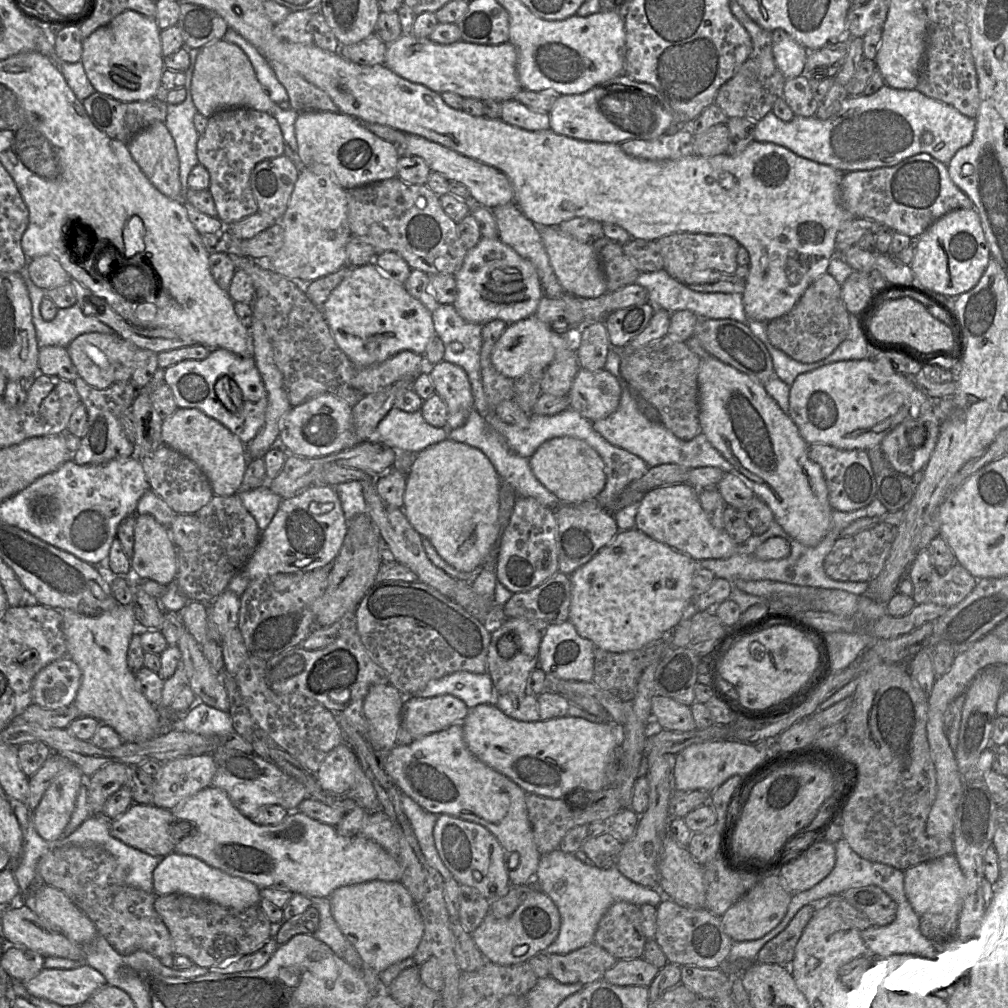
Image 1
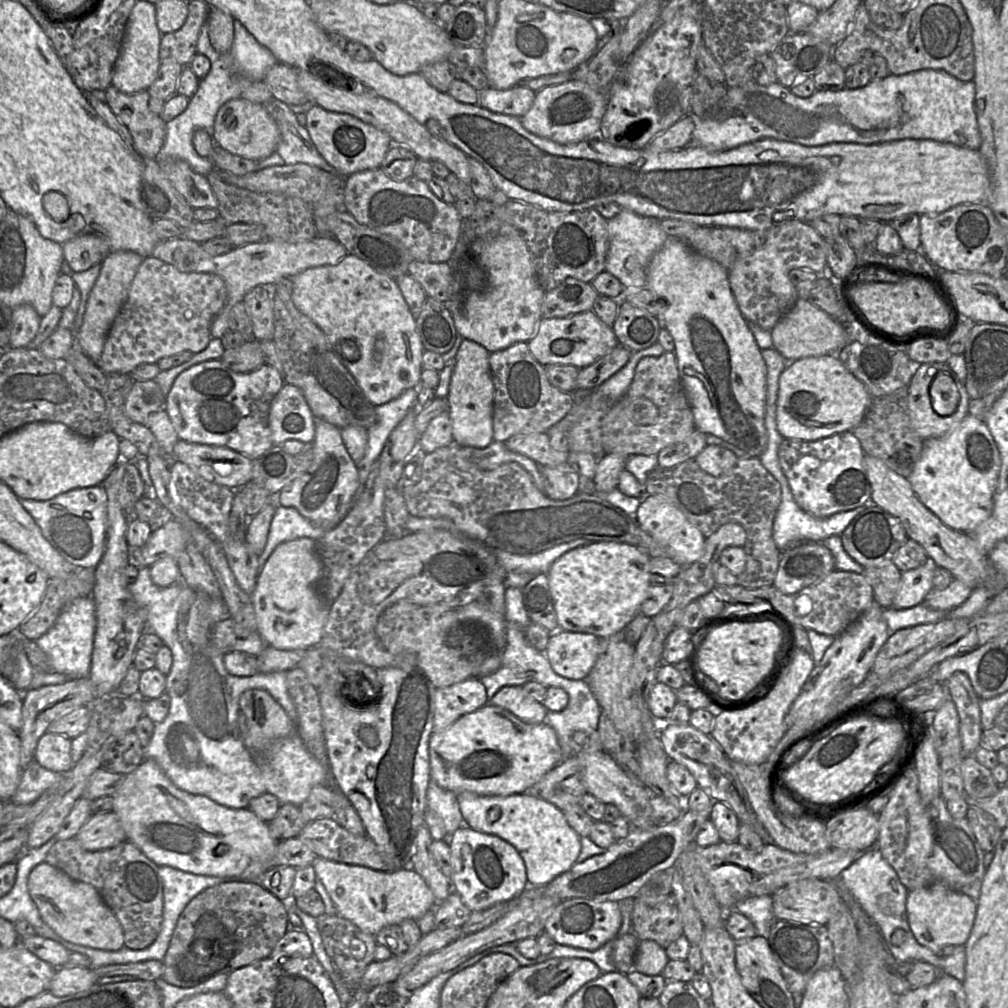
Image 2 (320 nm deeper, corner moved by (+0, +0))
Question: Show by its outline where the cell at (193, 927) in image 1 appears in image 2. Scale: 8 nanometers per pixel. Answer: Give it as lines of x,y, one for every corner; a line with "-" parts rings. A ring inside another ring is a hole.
231,880
211,886
191,899
180,914
163,959
164,972
161,978
171,985
189,988
216,974
230,974
267,958
287,932
287,923
285,903
260,885
259,881

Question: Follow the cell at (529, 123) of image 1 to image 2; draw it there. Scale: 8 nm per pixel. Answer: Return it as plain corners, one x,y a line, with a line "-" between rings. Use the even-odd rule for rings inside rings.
524,85
507,90
487,87
478,91
478,104
492,112
522,117
531,108
536,92

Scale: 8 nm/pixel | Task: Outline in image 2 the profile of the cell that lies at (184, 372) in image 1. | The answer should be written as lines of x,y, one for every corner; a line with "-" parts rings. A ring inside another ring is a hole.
220,359
209,360
193,365
178,375
166,397
165,411
179,439
229,448
256,460
274,446
268,421
269,409
283,385
281,374
268,364
251,372
237,373

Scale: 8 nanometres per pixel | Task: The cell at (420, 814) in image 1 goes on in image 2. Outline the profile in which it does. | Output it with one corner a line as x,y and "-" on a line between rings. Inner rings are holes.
430,780
427,788
427,809
435,811
444,821
449,836
463,824
457,794

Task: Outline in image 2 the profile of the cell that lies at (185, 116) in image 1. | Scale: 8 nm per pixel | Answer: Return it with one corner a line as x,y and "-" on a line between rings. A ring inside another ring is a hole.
234,19
234,39
231,49
226,53
218,53
209,40
207,21
202,25
197,42
197,53
202,54
210,60
211,67
208,74
199,81
198,89
189,99
187,108
171,121
166,123
166,135
164,144
155,158
172,159
177,158
185,161
191,169
203,176
206,176
215,168
210,158
204,158
197,154
192,144
193,134
203,129
213,138
215,116
219,108
234,98
240,98
240,87
232,81
232,74
241,73
245,78
252,81
264,79
269,68
278,61
272,52
261,45
255,37
248,32
244,25

